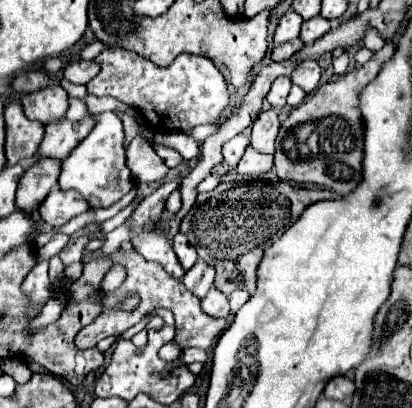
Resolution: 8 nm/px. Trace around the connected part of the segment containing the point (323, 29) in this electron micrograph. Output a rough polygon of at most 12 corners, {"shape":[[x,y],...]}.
{"shape":[[322,16],[302,24],[300,40],[310,44],[330,30]]}

